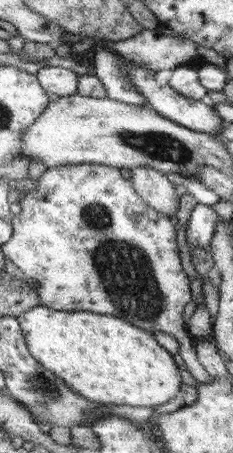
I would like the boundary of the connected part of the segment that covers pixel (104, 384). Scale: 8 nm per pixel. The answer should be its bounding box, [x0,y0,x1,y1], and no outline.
[17,304,182,408]

